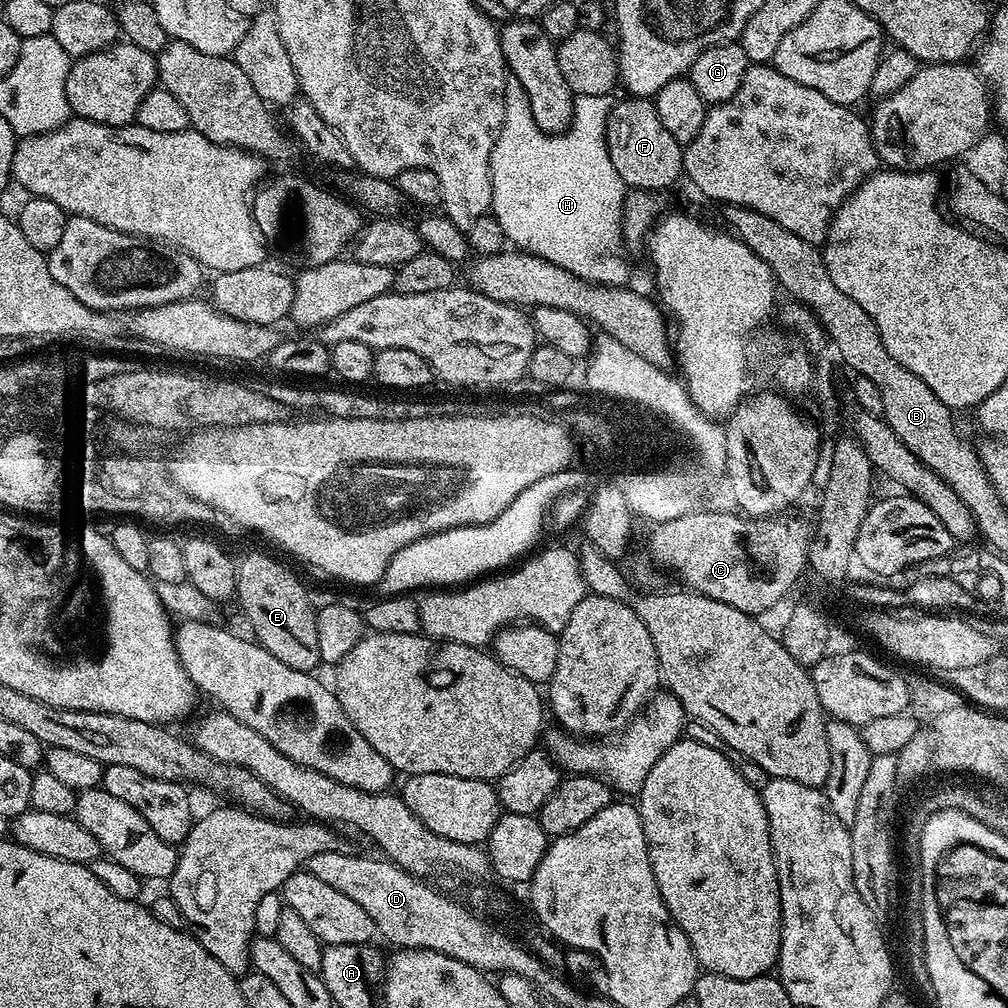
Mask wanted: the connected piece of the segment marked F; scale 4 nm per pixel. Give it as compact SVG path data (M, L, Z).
M623 98L612 105L606 122L606 146L618 178L632 190L659 193L676 179L681 179L684 167L682 145L662 126L655 103L648 98Z

